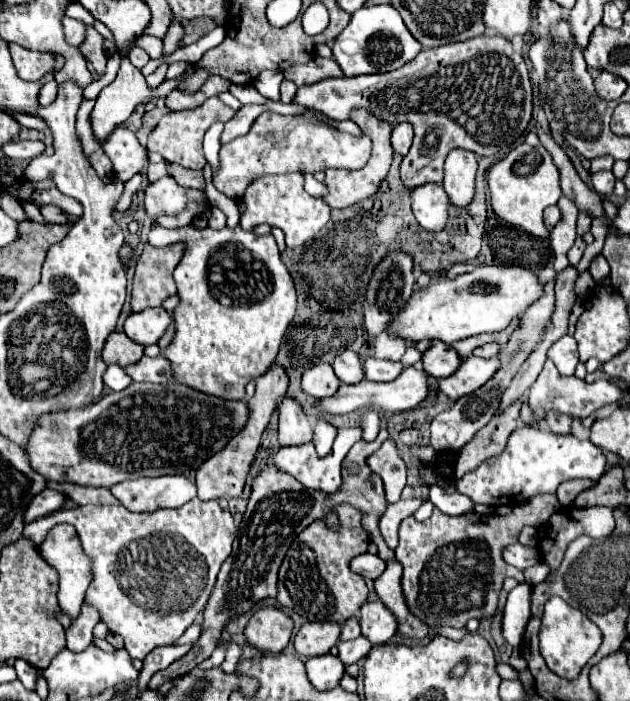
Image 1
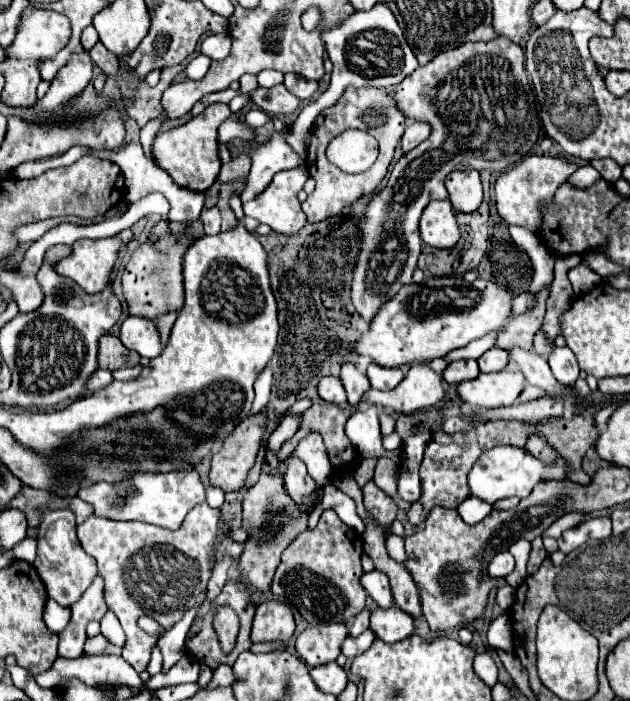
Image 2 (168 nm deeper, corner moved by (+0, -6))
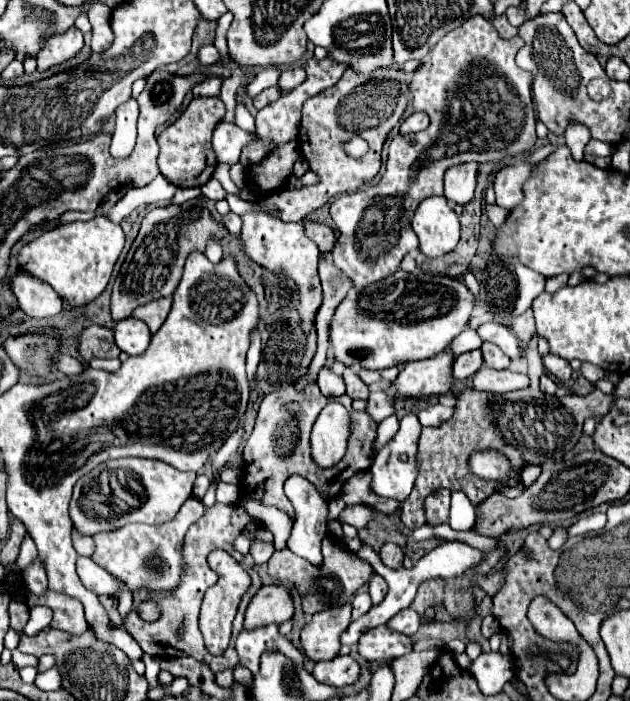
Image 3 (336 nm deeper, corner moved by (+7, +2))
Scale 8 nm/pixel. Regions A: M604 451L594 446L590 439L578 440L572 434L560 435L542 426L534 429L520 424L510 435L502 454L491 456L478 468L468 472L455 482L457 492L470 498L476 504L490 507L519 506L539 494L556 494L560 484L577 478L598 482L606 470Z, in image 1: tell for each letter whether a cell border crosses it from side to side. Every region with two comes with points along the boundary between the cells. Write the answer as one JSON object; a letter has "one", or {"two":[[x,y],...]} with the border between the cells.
{"A":"one"}

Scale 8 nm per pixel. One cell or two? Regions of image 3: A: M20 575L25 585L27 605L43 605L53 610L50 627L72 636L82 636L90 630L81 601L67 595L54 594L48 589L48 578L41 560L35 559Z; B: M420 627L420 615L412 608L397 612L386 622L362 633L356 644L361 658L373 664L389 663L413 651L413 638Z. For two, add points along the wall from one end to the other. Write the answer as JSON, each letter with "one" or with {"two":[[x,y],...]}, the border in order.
{"A":{"two":[[25,589],[27,588],[34,595],[40,595],[48,589]]},"B":{"two":[[385,626],[409,635],[412,638]]}}

